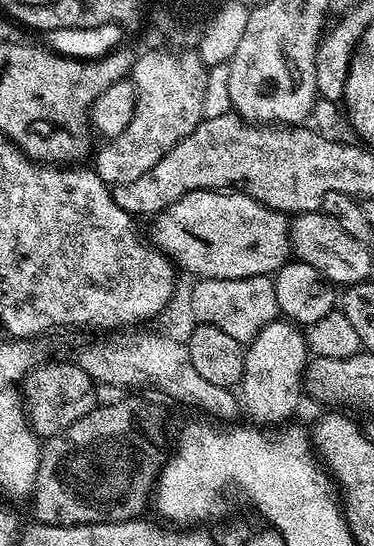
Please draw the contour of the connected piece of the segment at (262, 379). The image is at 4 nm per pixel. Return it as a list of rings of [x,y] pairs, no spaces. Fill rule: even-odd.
[[[277,318],[271,320],[258,334],[249,340],[244,350],[244,373],[238,385],[238,399],[242,405],[243,415],[249,416],[256,426],[280,426],[291,421],[302,397],[302,375],[308,364],[310,353],[305,340],[305,333],[290,320]]]

